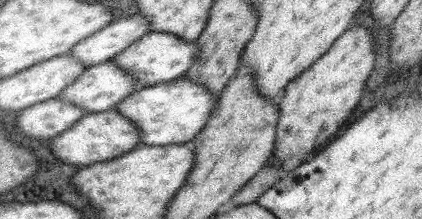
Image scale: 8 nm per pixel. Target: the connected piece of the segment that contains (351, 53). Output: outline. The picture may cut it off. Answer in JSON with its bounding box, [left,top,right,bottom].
[268,27,373,175]

